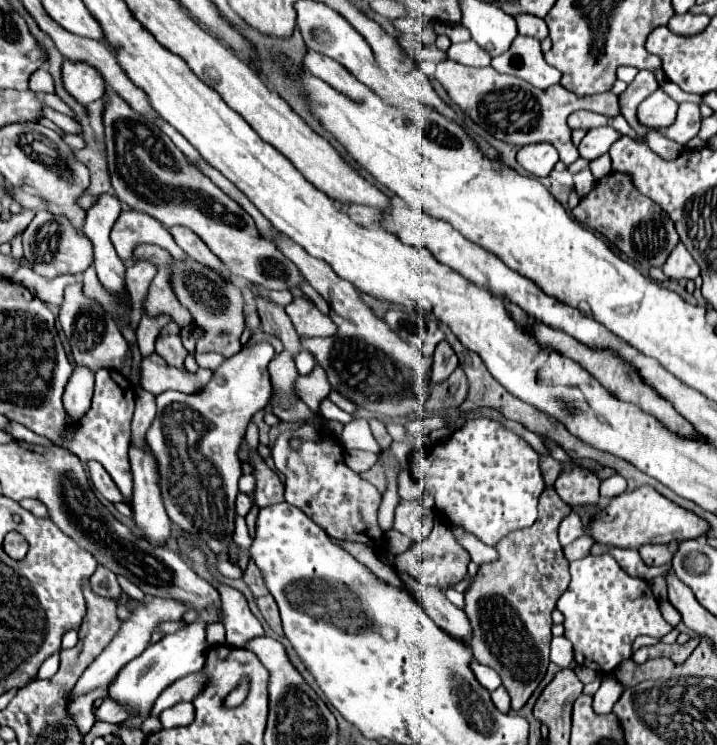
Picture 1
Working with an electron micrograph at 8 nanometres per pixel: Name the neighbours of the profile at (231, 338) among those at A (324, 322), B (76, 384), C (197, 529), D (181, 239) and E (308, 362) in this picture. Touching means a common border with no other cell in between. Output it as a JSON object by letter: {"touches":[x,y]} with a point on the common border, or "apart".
{"A":"apart","B":"apart","C":{"touches":[234,354]},"D":{"touches":[205,264]},"E":"apart"}

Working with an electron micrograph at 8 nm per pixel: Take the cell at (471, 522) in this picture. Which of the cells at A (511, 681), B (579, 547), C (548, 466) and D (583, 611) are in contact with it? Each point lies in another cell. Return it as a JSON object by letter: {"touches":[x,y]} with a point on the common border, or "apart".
{"A":{"touches":[527,526]},"B":"apart","C":{"touches":[541,471]},"D":"apart"}

